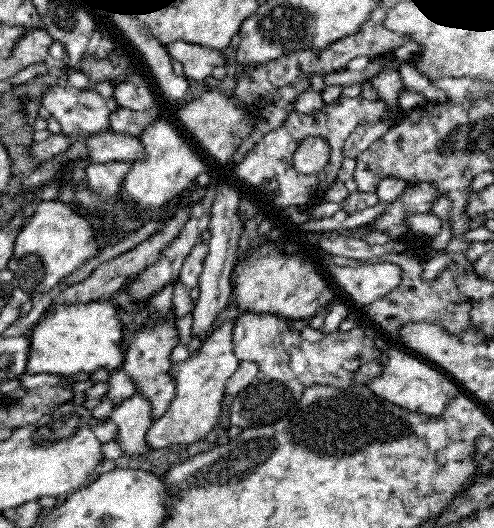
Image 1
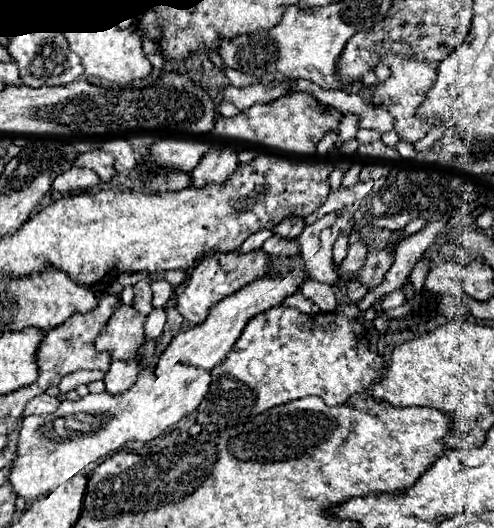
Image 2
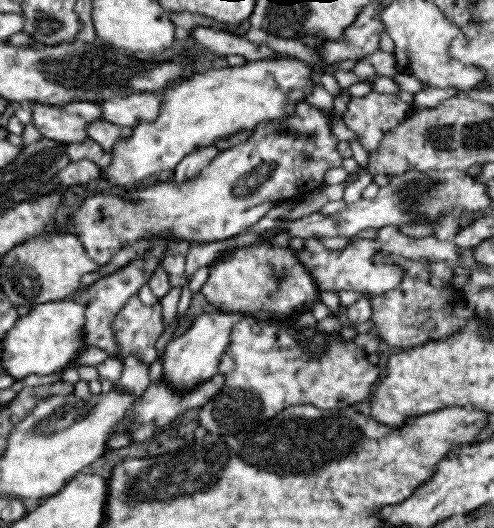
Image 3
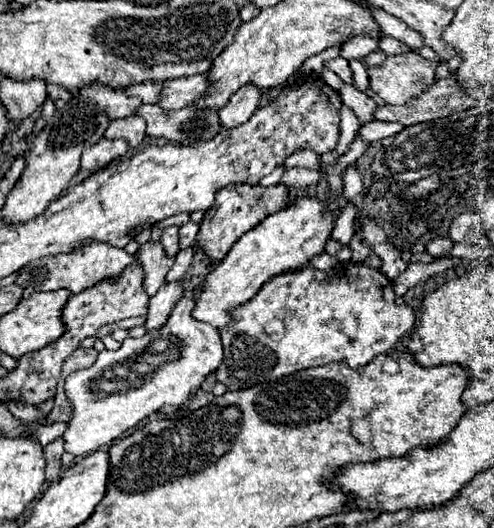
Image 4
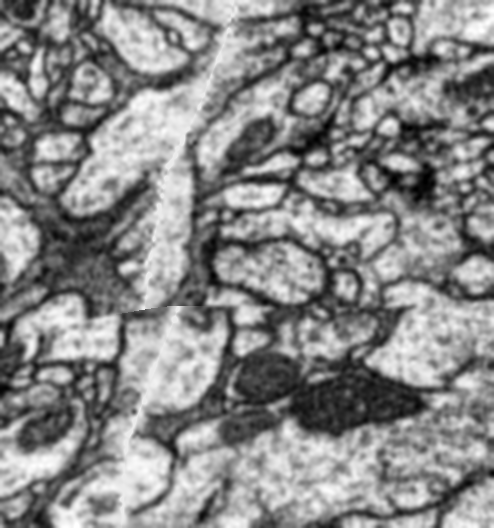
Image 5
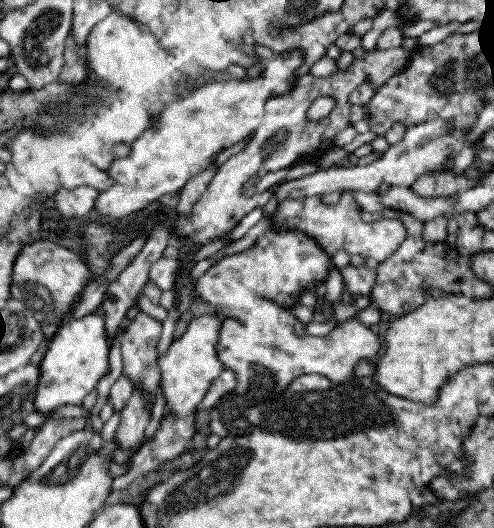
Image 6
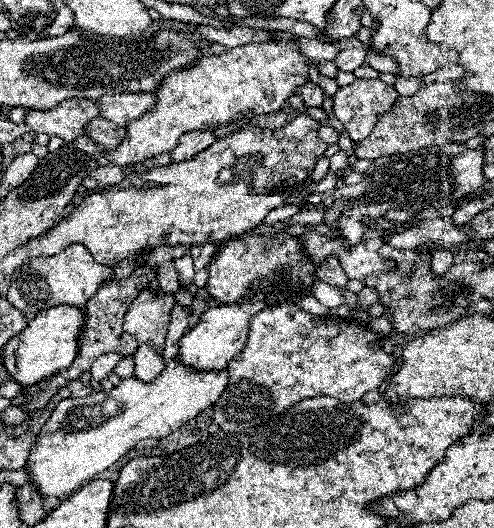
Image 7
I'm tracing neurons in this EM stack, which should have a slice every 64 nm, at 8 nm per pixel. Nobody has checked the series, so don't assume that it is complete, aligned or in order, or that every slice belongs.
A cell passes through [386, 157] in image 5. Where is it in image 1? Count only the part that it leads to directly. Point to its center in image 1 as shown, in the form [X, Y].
[431, 226]

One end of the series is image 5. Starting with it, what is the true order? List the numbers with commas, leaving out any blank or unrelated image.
5, 1, 6, 3, 7, 2, 4

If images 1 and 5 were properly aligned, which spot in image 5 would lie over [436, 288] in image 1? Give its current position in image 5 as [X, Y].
[427, 240]

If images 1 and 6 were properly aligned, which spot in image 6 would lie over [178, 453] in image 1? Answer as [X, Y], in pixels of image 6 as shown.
[167, 472]

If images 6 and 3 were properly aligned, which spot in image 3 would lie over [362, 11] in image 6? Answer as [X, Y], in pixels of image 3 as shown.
[363, 46]

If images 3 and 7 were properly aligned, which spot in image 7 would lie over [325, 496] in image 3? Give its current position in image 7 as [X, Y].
[340, 487]

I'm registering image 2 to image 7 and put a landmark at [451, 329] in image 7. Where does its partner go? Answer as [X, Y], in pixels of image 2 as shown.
[433, 335]

